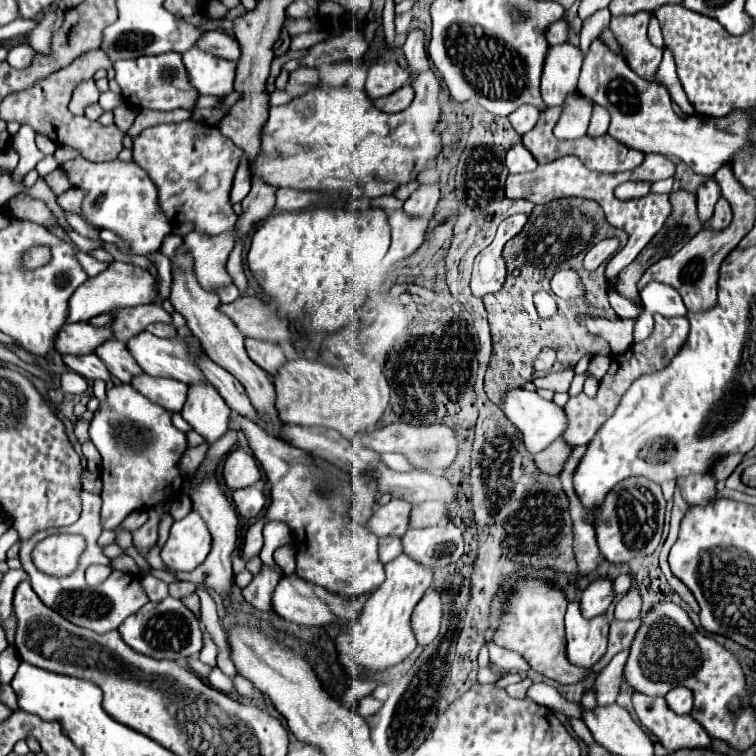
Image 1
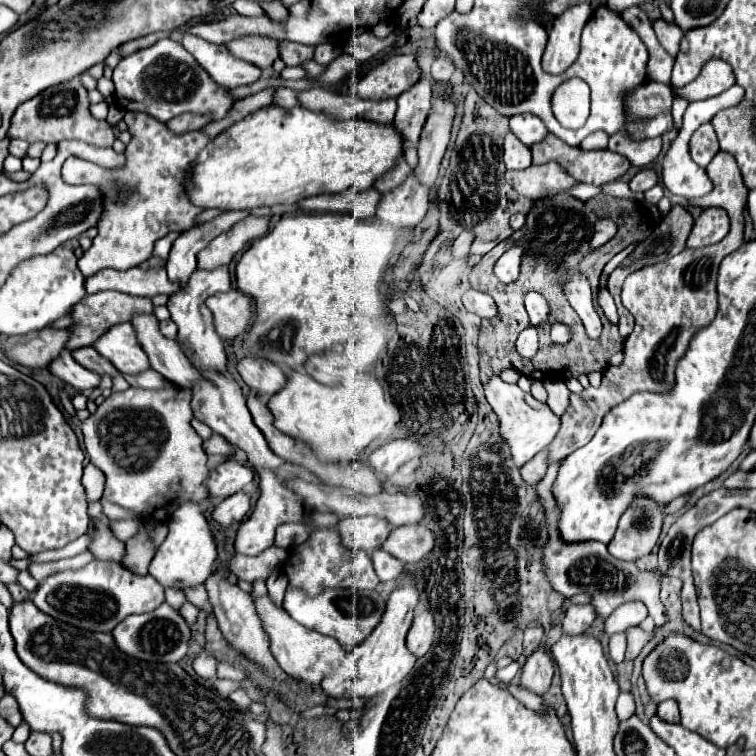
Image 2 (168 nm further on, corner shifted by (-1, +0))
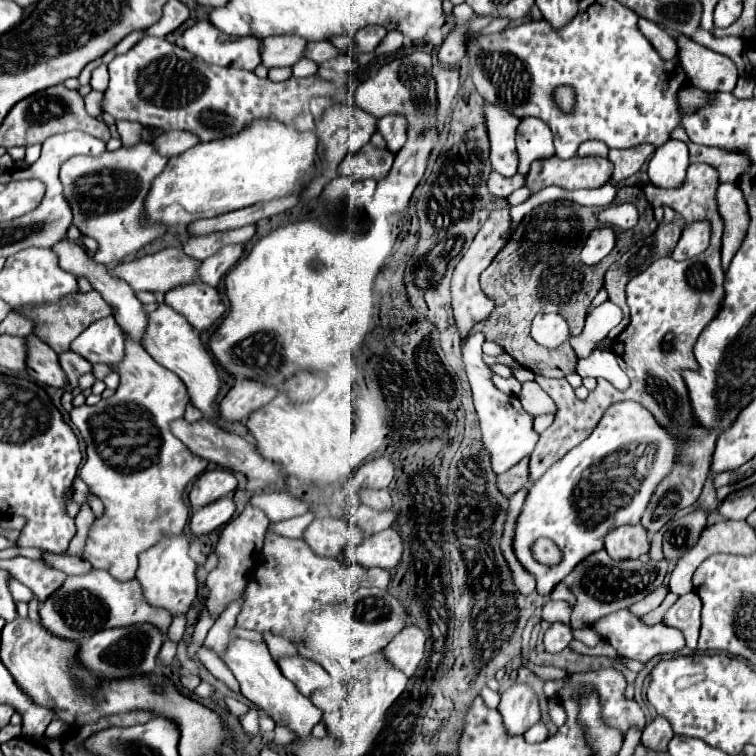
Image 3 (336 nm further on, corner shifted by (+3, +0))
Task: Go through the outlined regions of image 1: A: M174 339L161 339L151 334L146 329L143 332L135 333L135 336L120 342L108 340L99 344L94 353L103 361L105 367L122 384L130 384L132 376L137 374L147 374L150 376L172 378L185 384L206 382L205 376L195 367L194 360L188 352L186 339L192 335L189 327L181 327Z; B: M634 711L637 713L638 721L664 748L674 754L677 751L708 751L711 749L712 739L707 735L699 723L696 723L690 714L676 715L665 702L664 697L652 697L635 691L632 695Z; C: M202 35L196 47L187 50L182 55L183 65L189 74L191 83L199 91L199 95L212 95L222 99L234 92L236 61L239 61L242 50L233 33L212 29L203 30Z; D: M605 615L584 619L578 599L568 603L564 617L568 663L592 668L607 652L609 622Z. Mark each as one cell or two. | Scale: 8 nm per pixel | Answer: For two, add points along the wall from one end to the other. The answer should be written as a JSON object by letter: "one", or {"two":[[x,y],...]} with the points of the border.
{"A":{"two":[[126,342],[126,350],[142,372]]},"B":"one","C":{"two":[[196,47],[201,47],[215,55],[235,61]]},"D":"one"}

